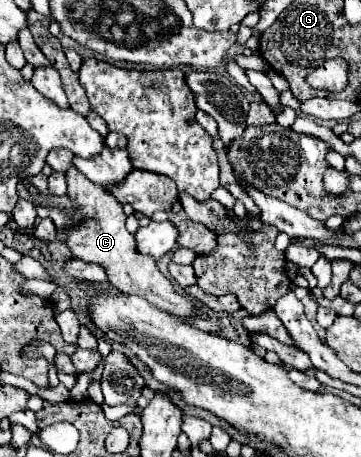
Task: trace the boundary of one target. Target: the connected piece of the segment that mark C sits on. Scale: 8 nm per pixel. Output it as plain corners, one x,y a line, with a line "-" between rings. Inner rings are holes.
75,167
67,171
67,183
69,183
69,197
75,201
75,213
81,215
81,223
67,231
65,243
71,249
71,253
87,263
97,263
105,267
109,275
109,283
113,283
121,293
141,295
149,299
155,307
161,307
163,311
169,311
175,317
183,319
195,319
197,307
193,301
189,301
185,295
177,293
173,283
161,275
161,271
155,265
155,259
149,259
147,255
137,255
137,249
133,247
135,239
125,229
125,213
121,203
113,199
111,195
105,195
103,187
97,187
95,183
89,183
85,175
81,175

